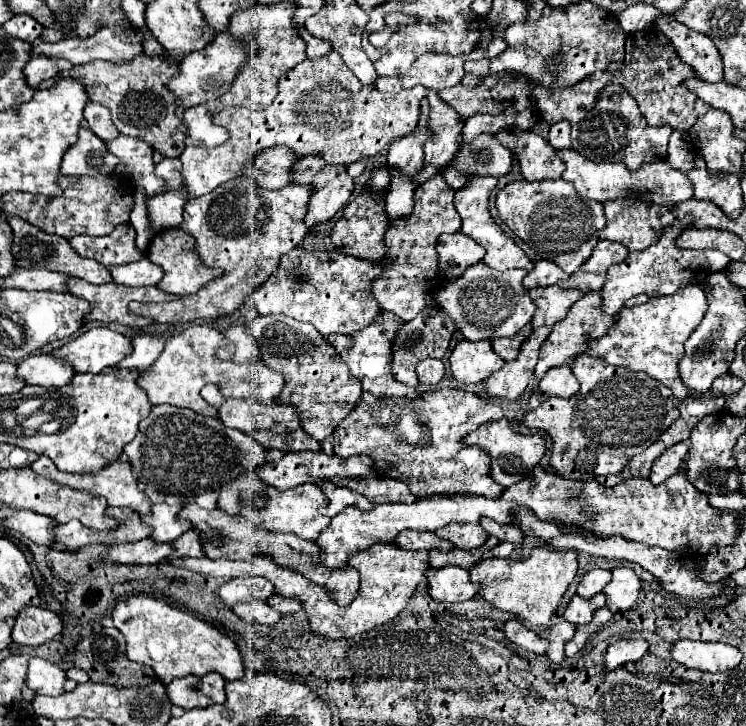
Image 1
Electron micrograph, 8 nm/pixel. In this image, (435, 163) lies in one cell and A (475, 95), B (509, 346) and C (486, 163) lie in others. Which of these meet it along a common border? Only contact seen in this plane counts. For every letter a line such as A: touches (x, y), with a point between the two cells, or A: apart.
A: touches (450, 106)
B: apart
C: touches (454, 156)

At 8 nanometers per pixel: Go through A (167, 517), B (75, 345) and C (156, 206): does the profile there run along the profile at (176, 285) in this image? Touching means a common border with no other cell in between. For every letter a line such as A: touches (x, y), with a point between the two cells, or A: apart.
A: apart
B: apart
C: touches (167, 228)

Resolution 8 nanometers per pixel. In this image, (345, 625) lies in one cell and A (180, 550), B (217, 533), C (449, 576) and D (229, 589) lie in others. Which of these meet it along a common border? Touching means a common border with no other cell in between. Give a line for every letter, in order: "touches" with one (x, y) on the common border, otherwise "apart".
A: touches (186, 557)
B: touches (299, 572)
C: touches (426, 576)
D: touches (256, 575)

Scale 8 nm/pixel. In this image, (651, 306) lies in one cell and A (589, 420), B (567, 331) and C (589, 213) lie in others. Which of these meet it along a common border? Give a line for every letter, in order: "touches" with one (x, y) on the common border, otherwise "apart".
A: touches (633, 370)
B: touches (601, 335)
C: apart

